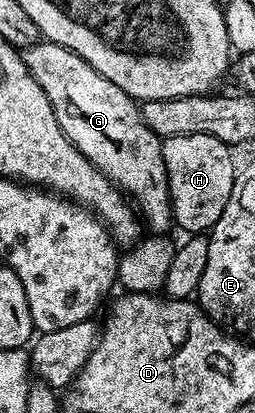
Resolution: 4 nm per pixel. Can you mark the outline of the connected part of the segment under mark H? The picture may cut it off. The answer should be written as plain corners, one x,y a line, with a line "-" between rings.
209,135
170,137
163,140
163,144
175,226
188,231
184,233
211,232
218,217
222,217
222,209
226,209
226,201
230,201
236,180
238,163
232,160
232,155
228,152
231,151
229,144

